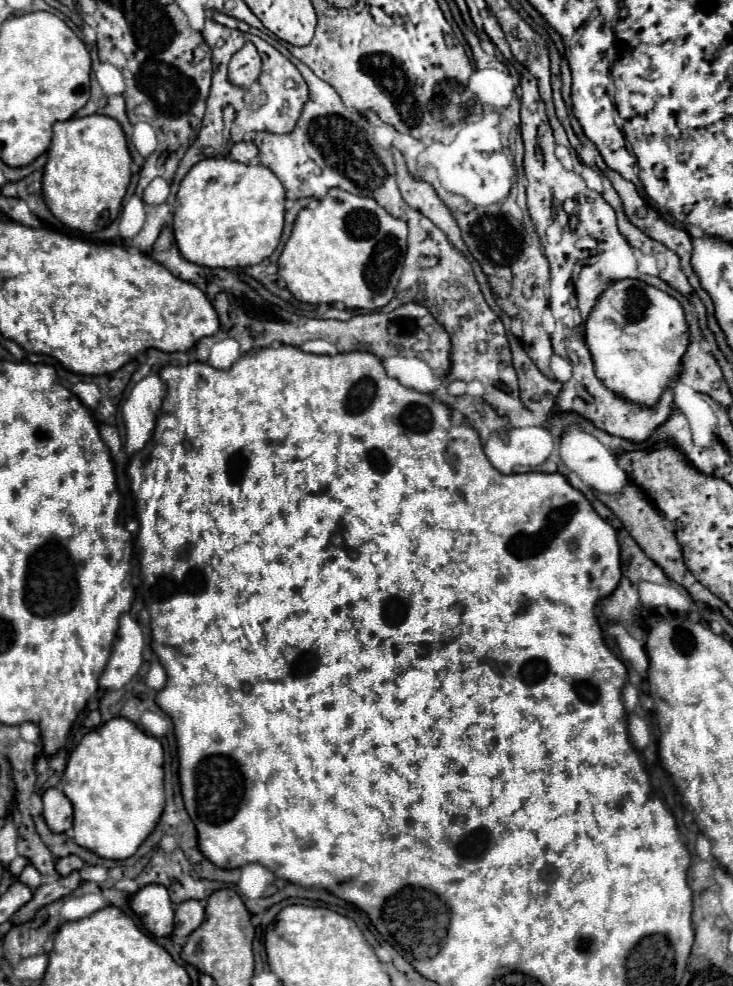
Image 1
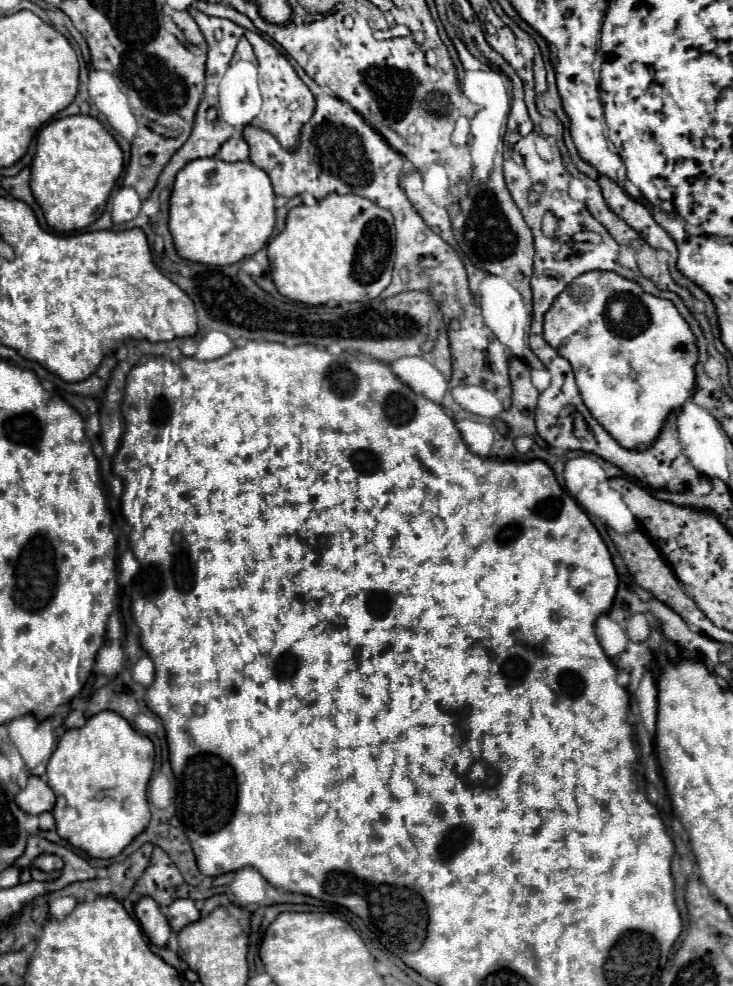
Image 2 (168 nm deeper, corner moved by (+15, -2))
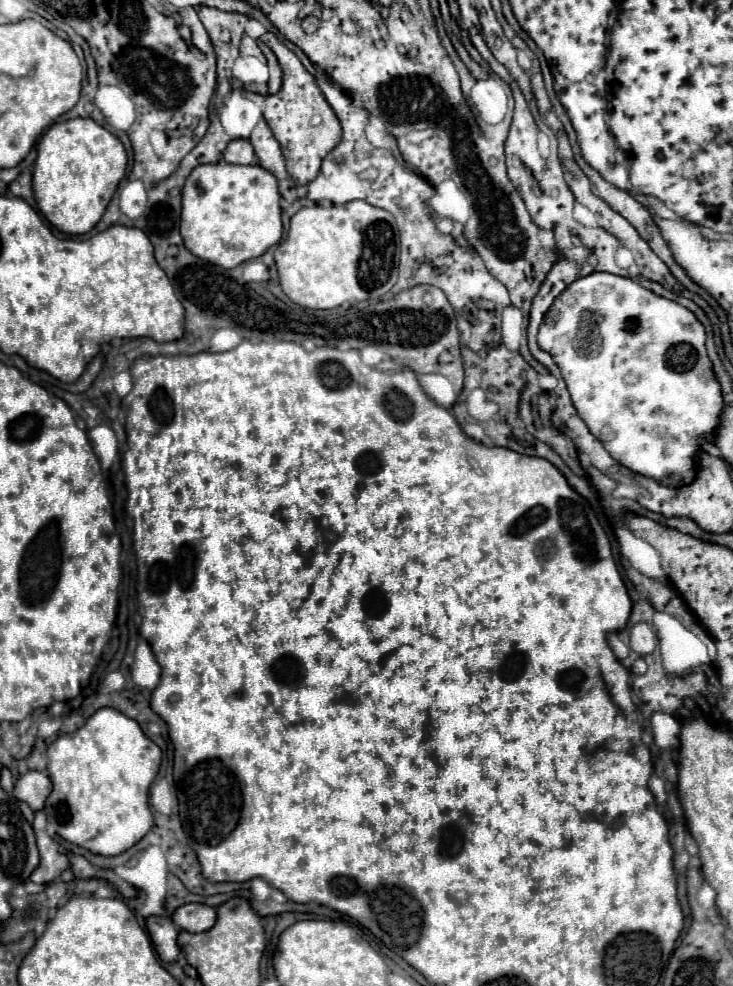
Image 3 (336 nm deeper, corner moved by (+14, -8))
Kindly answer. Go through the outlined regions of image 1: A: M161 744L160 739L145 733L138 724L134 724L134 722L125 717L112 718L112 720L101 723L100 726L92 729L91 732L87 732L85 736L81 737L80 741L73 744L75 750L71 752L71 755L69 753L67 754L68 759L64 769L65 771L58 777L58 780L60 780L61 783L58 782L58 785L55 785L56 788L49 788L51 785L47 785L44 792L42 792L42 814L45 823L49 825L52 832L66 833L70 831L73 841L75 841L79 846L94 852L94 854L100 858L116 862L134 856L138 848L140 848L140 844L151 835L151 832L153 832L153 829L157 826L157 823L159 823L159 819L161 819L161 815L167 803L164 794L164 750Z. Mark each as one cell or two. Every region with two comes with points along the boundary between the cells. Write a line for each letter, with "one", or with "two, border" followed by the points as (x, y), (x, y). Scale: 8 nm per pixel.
A: two, border (58, 784), (73, 809), (70, 830)

